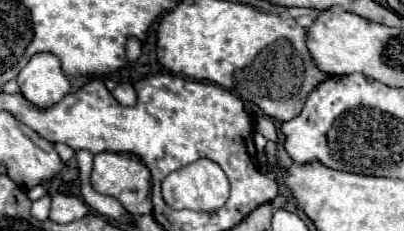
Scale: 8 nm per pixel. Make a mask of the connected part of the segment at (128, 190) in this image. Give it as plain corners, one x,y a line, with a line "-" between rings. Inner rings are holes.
96,154
94,156
94,170
92,170
92,186
96,192
116,198
128,212
132,214
150,214
152,202
150,202
150,170
138,160
124,154

